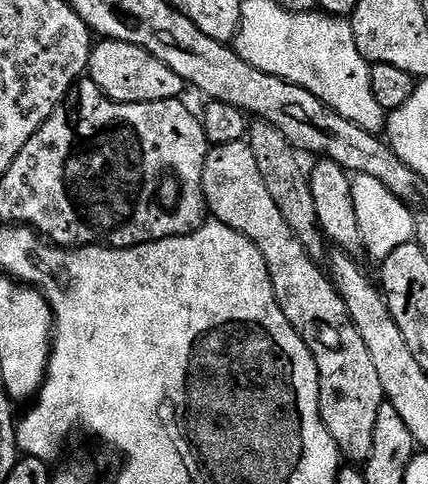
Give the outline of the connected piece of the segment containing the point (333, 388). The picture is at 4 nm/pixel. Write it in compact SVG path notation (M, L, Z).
M244 139L227 140L218 145L218 148L217 145L210 147L203 166L203 194L209 207L208 215L231 226L231 230L242 232L261 251L261 257L267 262L275 298L283 314L287 314L287 322L291 322L315 358L315 366L319 370L319 406L323 422L342 457L350 465L364 465L371 454L375 418L379 418L379 406L385 400L385 391L375 371L375 362L371 362L371 353L367 351L363 338L359 338L359 330L355 330L355 322L351 322L351 314L347 314L347 306L332 279L302 246L291 226L287 226L287 218L279 214L279 206L275 206L263 183L263 174L259 174L259 165L255 163L255 154L251 154L251 146Z

